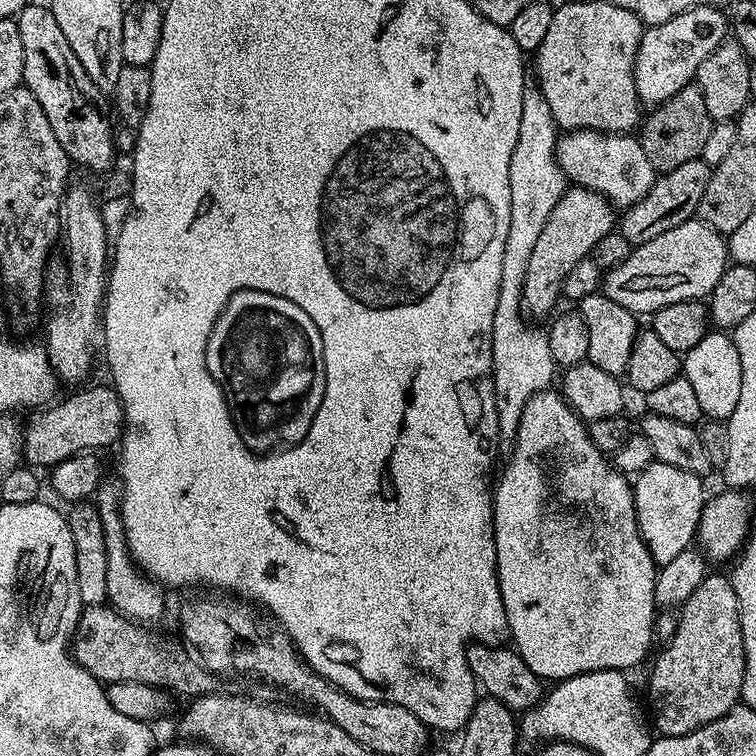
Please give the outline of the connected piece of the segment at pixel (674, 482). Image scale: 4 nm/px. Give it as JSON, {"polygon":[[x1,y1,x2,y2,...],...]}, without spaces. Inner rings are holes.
{"polygon":[[653,462,634,480,636,493,636,517,642,538,656,565,666,564,678,558,682,550,693,547,696,531,706,503,705,481,678,466]]}

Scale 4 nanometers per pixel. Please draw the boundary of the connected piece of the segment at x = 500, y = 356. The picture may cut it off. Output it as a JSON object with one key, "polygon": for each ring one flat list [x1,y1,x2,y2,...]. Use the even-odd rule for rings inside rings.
{"polygon":[[532,86,532,89,525,91,520,98,520,115,522,122,518,126,518,142,514,142,514,150,510,154,510,230,506,234,506,242,504,243,504,253,502,254,502,282,498,290,498,310,494,310,494,326,492,327,492,370,491,377,494,382,494,390,496,391,496,409,498,410,498,426,501,433,514,434,518,430,518,422,522,418,522,410,526,406,526,402,530,402,530,398,534,398,534,394,545,391,549,387,548,384,552,380,552,375,557,375,558,366,554,362,554,354,550,354,550,346,548,345,548,334,543,327,531,328,527,324,529,321,522,315,522,301,524,299,524,275,526,274,526,262,530,262,530,250,534,250,534,242,538,242,538,234,542,234,542,226,546,226,546,218,550,218,550,210,554,210,554,206,558,206,558,202,562,198,562,194,566,191,566,181,562,170,556,161,556,141,558,139,558,129,556,120,550,114,550,106,546,106,546,98,541,94,539,87]]}

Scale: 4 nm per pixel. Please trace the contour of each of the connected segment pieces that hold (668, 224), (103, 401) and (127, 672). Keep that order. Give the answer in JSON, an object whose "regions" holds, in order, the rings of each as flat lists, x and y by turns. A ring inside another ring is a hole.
{"regions":[[[702,158,682,162,682,166,674,166,674,170,659,173,652,183,651,190,646,194,646,198,642,198,634,206,623,209,618,220,619,233,626,238,626,242,635,246,658,238,658,234,666,234,666,230,674,230,674,226,682,226,682,222,693,219,699,213,702,194,706,194,706,182,710,182,711,177,712,168]],[[111,386,88,388,55,404,37,411,40,413,29,424,23,425,22,456,29,465,48,470,85,450,108,448,111,444,113,447,124,435,124,407]],[[107,603,90,605,80,615,80,624,71,641,71,654,94,679,105,685,138,680,173,693,181,692,187,698,207,696,217,691,217,677,187,647,155,640,148,632,151,631,147,627,127,620]]]}

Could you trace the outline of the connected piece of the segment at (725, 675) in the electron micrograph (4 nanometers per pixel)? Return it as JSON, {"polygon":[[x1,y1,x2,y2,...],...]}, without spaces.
{"polygon":[[727,575,705,576,702,586,690,594,690,598,679,609,680,621,674,638,663,645,652,664,652,673,648,676,648,700,652,703,652,716,656,719,654,728,660,736,681,736,690,734,718,718,722,718,740,700,740,691,744,681,744,639,740,625,740,607,734,594,734,586]]}

